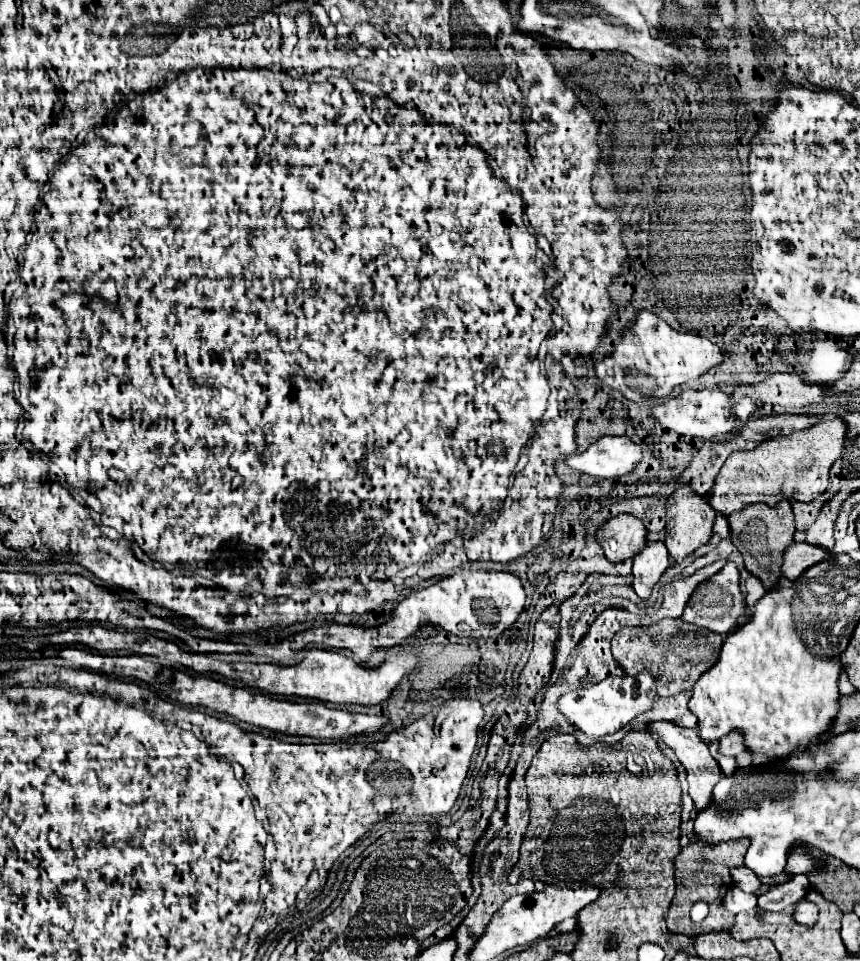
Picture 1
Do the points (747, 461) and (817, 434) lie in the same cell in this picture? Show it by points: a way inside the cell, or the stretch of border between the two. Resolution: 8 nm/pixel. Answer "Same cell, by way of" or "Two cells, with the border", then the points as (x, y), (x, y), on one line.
Same cell, by way of (782, 455)

